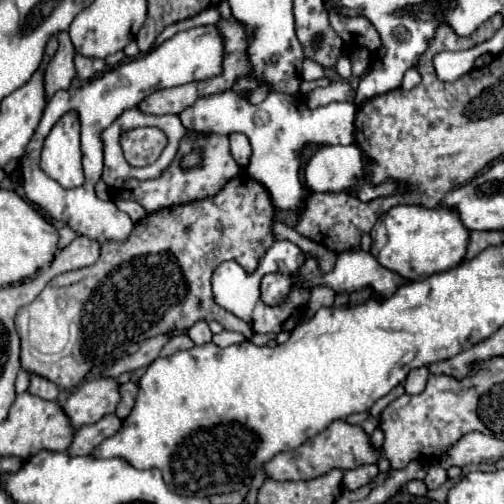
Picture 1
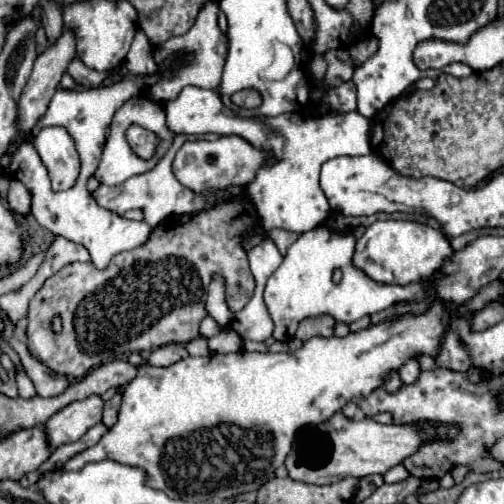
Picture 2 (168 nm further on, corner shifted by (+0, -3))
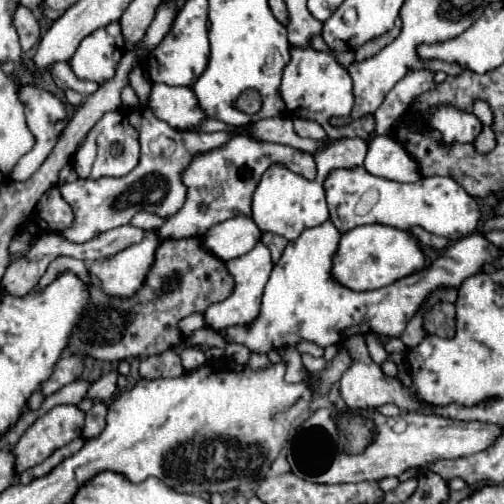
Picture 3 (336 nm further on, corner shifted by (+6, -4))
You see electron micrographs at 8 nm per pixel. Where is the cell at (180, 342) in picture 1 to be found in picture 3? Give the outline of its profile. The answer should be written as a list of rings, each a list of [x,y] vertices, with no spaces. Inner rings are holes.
[[[173,349],[158,355],[142,359],[139,365],[139,374],[142,379],[158,379],[158,377],[178,377],[184,368],[178,353]]]

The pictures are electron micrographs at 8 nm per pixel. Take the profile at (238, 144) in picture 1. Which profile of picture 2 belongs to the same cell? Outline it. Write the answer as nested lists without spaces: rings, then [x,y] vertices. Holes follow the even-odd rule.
[[[222,136],[216,142],[206,142],[206,140],[194,140],[186,142],[176,158],[174,158],[174,174],[176,178],[190,190],[194,192],[204,192],[204,190],[224,190],[232,184],[246,186],[254,180],[256,170],[266,162],[268,154],[252,148],[244,138],[240,136]]]

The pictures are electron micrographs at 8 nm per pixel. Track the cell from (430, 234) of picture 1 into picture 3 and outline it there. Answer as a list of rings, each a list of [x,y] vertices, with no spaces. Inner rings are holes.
[[[360,225],[342,233],[338,249],[332,257],[332,277],[352,289],[352,291],[370,291],[386,287],[406,275],[412,275],[424,265],[424,253],[406,231],[386,227],[386,225]]]

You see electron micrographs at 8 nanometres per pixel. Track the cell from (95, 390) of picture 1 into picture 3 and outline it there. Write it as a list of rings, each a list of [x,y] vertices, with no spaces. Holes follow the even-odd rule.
[[[56,405],[54,409],[50,409],[50,413],[44,413],[42,417],[38,417],[38,421],[34,421],[30,429],[26,429],[26,433],[22,435],[22,441],[18,441],[18,445],[14,445],[12,449],[16,459],[14,461],[16,475],[20,475],[22,471],[34,465],[40,465],[42,461],[46,461],[46,457],[50,457],[50,453],[54,453],[62,445],[68,445],[74,437],[80,437],[82,427],[84,427],[84,413],[74,405]]]

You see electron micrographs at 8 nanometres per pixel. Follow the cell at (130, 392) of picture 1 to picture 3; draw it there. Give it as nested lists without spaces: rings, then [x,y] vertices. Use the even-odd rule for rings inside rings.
[[[94,403],[90,411],[86,411],[86,423],[82,429],[82,439],[94,439],[102,433],[106,425],[106,405],[104,403]]]

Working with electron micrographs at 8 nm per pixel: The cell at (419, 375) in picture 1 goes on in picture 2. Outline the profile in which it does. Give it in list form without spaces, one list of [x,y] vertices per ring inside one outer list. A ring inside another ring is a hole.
[[[416,358],[408,360],[408,362],[400,368],[398,374],[400,374],[400,378],[402,378],[404,384],[414,384],[414,382],[416,382],[416,376],[420,376],[420,364],[418,364],[418,360],[416,360]]]

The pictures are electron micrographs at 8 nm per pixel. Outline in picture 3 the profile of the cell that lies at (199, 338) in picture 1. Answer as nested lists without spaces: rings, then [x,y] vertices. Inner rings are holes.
[[[184,347],[182,353],[182,365],[184,365],[184,371],[190,371],[190,369],[198,369],[198,365],[204,365],[206,363],[206,357],[202,353],[200,347]]]

